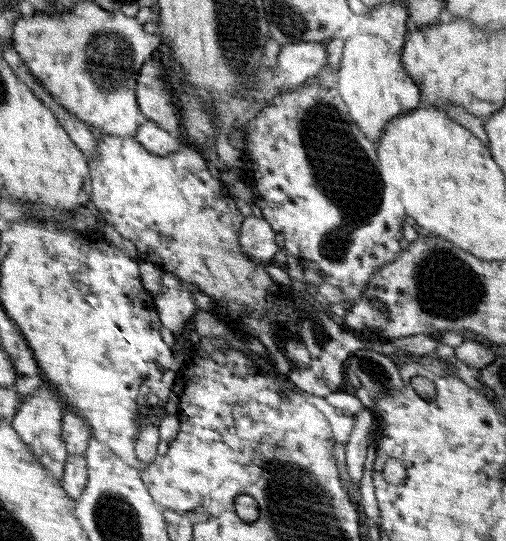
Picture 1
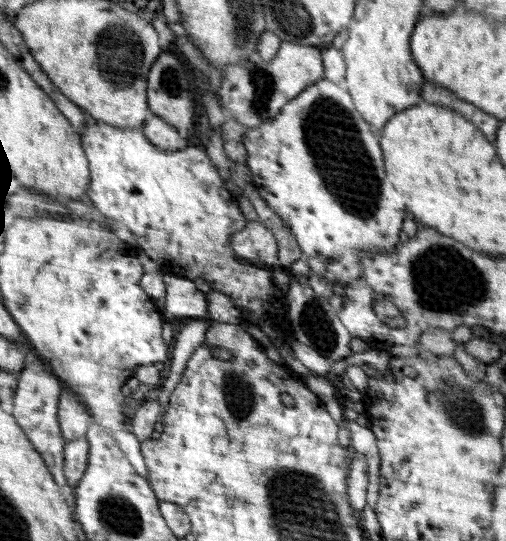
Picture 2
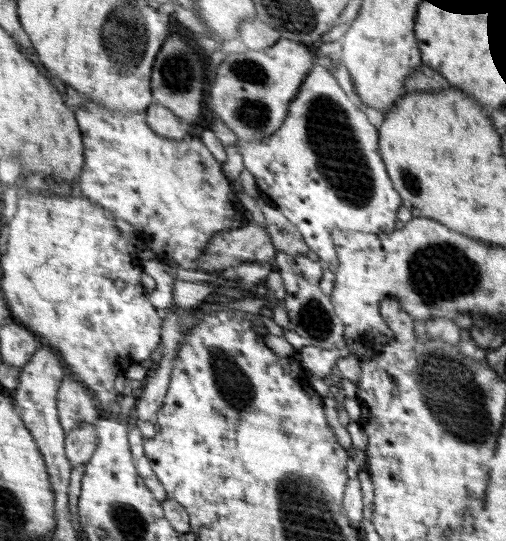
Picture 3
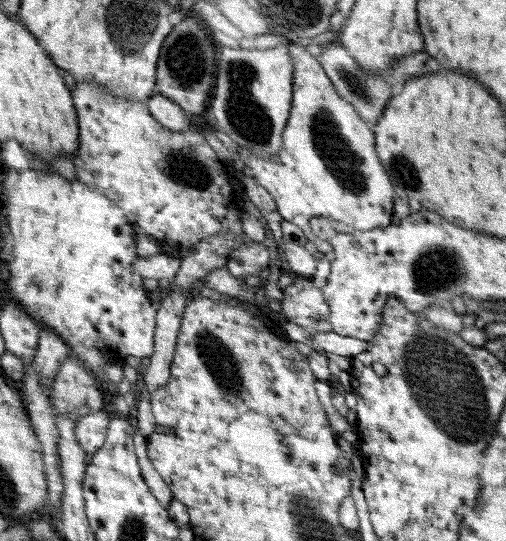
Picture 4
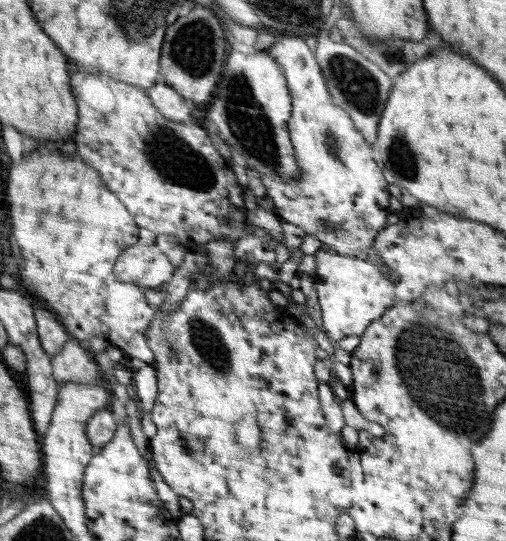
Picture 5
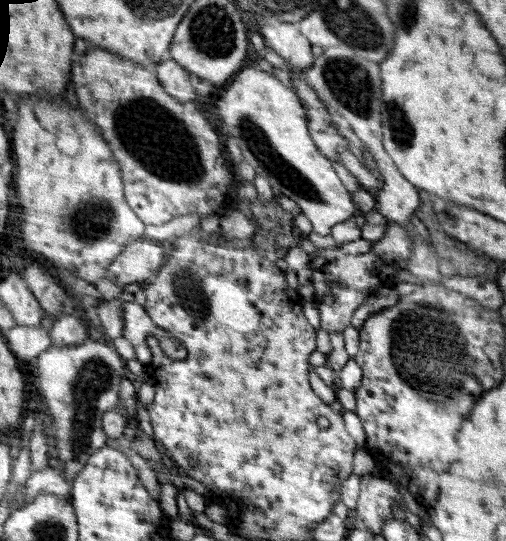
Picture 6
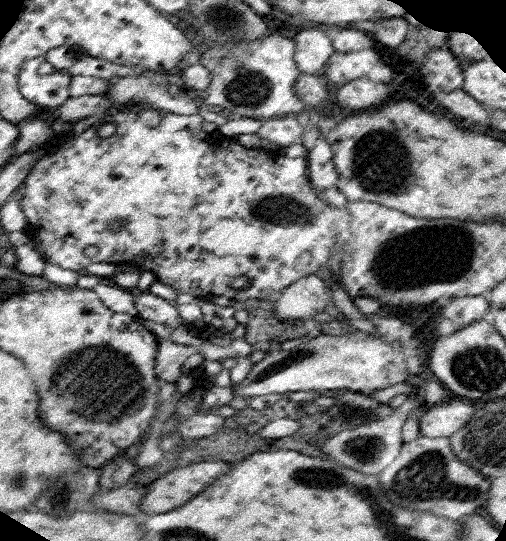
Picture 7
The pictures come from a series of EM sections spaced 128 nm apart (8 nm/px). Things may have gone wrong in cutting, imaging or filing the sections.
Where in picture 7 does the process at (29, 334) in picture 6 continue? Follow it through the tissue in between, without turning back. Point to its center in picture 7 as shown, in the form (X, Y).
(312, 51)

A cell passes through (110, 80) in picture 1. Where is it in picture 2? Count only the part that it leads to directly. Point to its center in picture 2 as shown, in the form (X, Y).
(100, 57)

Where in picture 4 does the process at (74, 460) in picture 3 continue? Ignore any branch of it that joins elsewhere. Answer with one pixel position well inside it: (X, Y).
(92, 431)

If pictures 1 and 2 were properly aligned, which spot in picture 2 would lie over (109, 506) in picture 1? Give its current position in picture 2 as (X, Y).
(104, 500)

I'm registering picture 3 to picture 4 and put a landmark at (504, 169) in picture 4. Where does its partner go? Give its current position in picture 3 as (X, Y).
(504, 169)

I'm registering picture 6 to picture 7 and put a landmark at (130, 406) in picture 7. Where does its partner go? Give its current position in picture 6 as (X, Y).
(432, 306)

